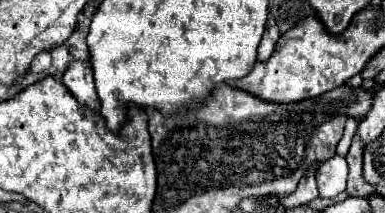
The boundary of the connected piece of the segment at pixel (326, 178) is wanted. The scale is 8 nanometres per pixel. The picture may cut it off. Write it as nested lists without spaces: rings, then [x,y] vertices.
[[[335,155],[329,161],[323,161],[317,173],[317,185],[321,197],[337,197],[345,191],[347,185],[347,161],[341,155]]]

